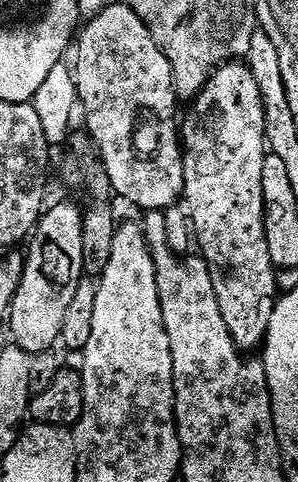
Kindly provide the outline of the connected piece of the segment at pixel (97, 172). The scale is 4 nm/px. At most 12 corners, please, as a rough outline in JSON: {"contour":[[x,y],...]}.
{"contour":[[87,131],[72,132],[59,169],[88,189],[82,210],[83,272],[101,275],[117,228],[113,192]]}

